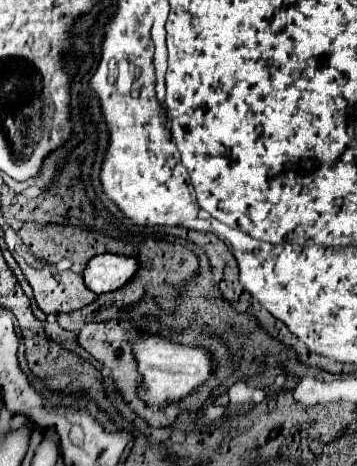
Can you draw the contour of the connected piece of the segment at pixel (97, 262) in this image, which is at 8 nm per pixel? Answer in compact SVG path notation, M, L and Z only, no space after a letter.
M103 253L103 255L95 255L87 263L83 271L83 279L93 293L101 295L119 289L125 281L129 281L129 277L133 277L135 271L137 271L137 261L133 257Z

